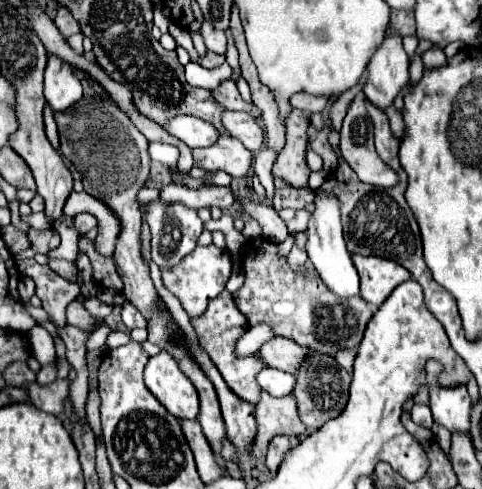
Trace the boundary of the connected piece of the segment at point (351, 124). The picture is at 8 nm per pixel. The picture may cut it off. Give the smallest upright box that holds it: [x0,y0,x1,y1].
[341,92,397,188]

